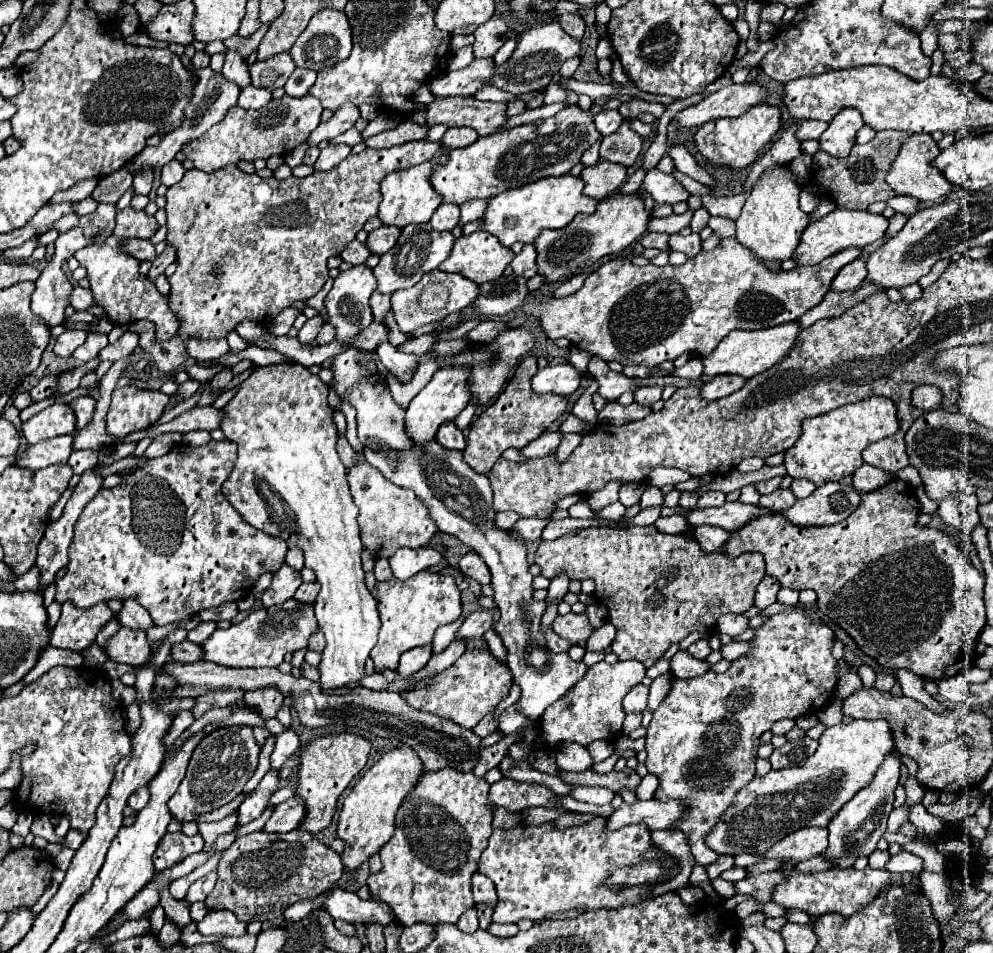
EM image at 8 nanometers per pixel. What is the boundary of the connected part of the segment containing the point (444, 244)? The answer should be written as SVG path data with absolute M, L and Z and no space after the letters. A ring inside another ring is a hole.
M409 224L401 230L401 236L397 240L397 246L393 246L389 252L385 252L379 260L379 264L373 268L377 278L377 290L381 294L393 294L401 288L415 286L423 274L429 270L435 270L451 252L453 248L453 234L451 232L437 232L429 224Z

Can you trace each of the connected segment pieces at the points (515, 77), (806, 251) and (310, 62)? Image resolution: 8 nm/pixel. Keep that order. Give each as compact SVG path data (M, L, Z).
M547 22L547 24L533 26L519 36L519 44L513 52L513 58L509 58L505 66L497 66L491 84L495 84L501 90L513 92L517 96L527 94L531 90L541 90L549 84L547 74L557 74L565 60L575 58L579 54L581 54L581 40L569 36L561 28L559 22Z
M835 208L831 214L827 214L825 218L811 222L803 236L801 242L797 246L797 250L793 252L793 260L797 262L797 266L813 266L819 264L823 258L833 256L845 248L863 248L875 240L879 240L885 230L889 226L889 220L883 214L871 214L871 212L857 212L857 210L843 210L843 208Z
M325 8L311 18L309 26L301 34L301 38L297 38L297 42L293 44L293 50L289 54L293 56L297 66L311 68L311 70L323 70L323 68L331 68L337 62L343 62L345 58L349 58L351 48L353 48L353 32L351 32L351 24L347 20L345 12Z

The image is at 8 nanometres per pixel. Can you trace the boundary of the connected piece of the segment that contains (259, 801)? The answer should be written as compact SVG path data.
M271 768L263 776L259 786L243 800L243 804L239 806L239 824L247 824L247 822L251 822L263 814L263 810L269 804L269 798L279 788L279 776L277 774L279 774L279 770Z

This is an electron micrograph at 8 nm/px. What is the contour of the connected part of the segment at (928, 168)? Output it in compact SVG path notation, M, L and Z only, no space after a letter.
M915 134L911 136L899 150L897 160L891 166L891 172L887 174L887 182L889 186L897 192L897 194L905 194L905 196L913 196L919 202L925 204L935 204L935 202L943 202L949 192L953 190L953 186L949 184L949 180L933 168L933 158L939 154L939 146L937 142L931 138L931 134Z

